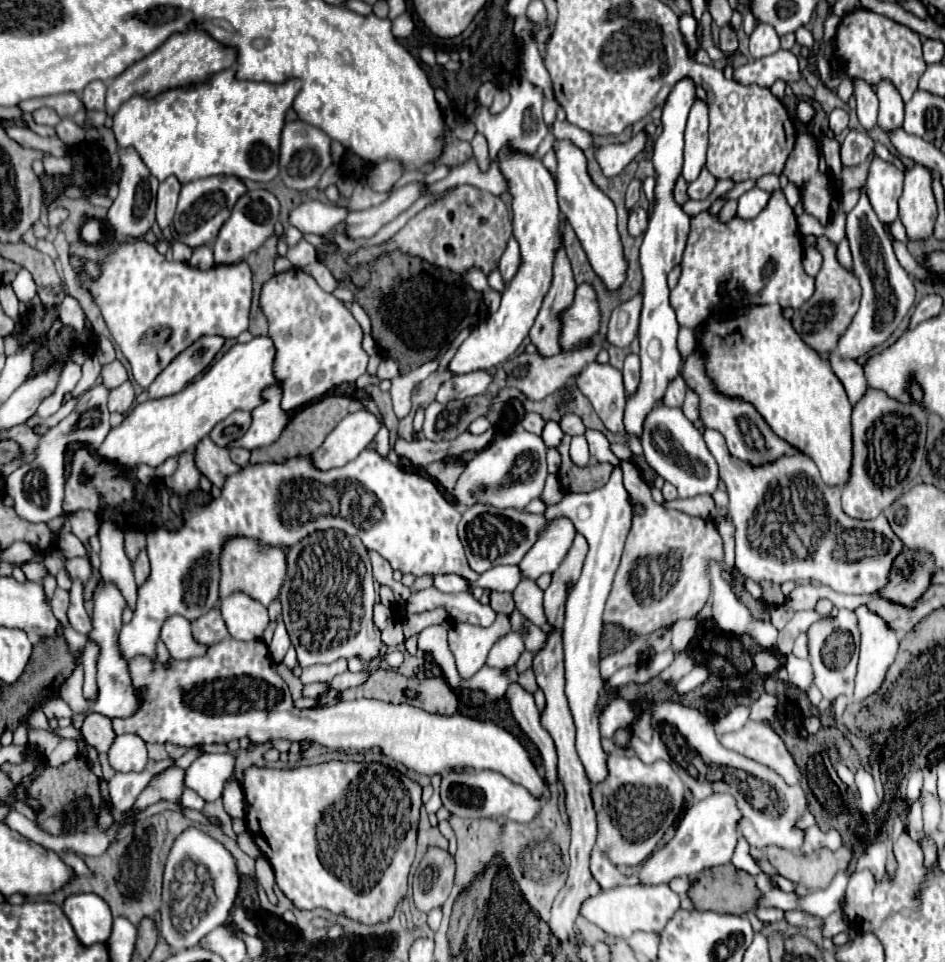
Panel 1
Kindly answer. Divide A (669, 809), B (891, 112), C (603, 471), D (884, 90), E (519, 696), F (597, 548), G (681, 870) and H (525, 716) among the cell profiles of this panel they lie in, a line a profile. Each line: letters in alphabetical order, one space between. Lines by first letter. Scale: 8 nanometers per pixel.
A
B D
C
E H
F
G

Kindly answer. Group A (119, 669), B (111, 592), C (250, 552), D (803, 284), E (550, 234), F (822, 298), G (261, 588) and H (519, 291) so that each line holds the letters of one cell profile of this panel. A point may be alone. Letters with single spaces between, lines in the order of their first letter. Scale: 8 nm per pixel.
A B
C G
D
E H
F

